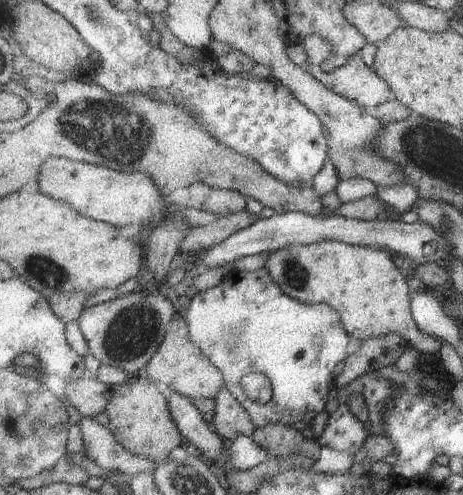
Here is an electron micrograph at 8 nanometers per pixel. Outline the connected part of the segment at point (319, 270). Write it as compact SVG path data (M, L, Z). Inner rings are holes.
M325 241L309 246L289 245L270 254L265 266L291 298L310 305L331 305L339 313L347 334L355 343L399 335L422 354L435 355L441 349L443 340L423 333L415 322L408 278L399 272L388 250L341 241Z

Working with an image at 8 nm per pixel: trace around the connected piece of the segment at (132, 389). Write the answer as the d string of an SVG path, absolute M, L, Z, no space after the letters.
M141 377L133 378L116 390L115 398L107 407L107 414L111 432L131 454L162 463L169 459L175 448L185 445L184 436L171 414L169 400L154 383Z

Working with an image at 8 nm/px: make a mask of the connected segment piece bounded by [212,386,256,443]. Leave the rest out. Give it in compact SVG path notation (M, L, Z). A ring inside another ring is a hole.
M226 386L221 388L216 398L216 416L212 427L227 443L237 440L241 435L251 437L256 429L250 413Z

